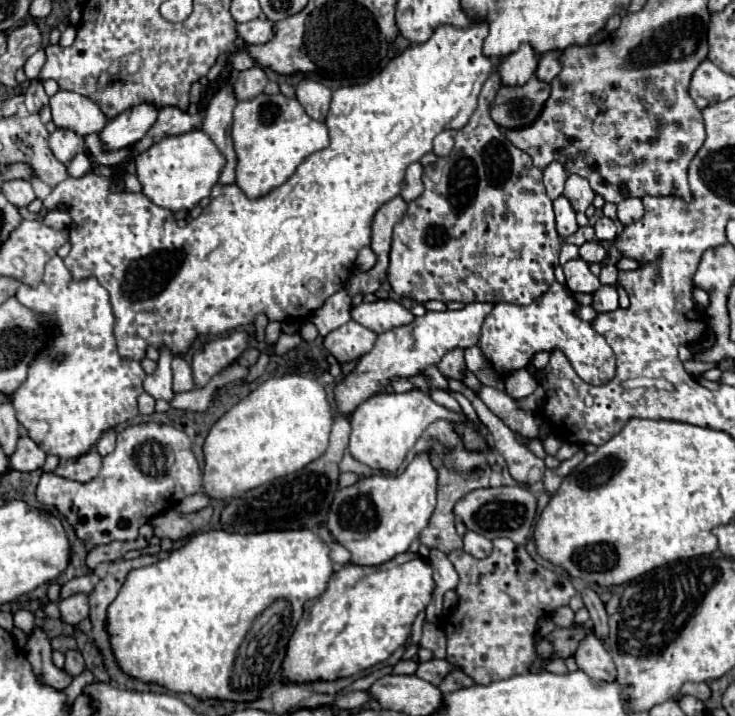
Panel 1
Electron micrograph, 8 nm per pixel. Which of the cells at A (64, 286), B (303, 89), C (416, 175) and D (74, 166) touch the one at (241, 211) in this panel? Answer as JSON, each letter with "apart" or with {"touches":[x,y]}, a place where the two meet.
{"A":{"touches":[110,304]},"B":{"touches":[329,106]},"C":{"touches":[405,174]},"D":{"touches":[81,176]}}

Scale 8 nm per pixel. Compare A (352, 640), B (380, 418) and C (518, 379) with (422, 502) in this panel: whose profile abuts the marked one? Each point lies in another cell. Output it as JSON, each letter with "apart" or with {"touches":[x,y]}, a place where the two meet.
{"A":{"touches":[379,564]},"B":{"touches":[393,472]},"C":"apart"}

